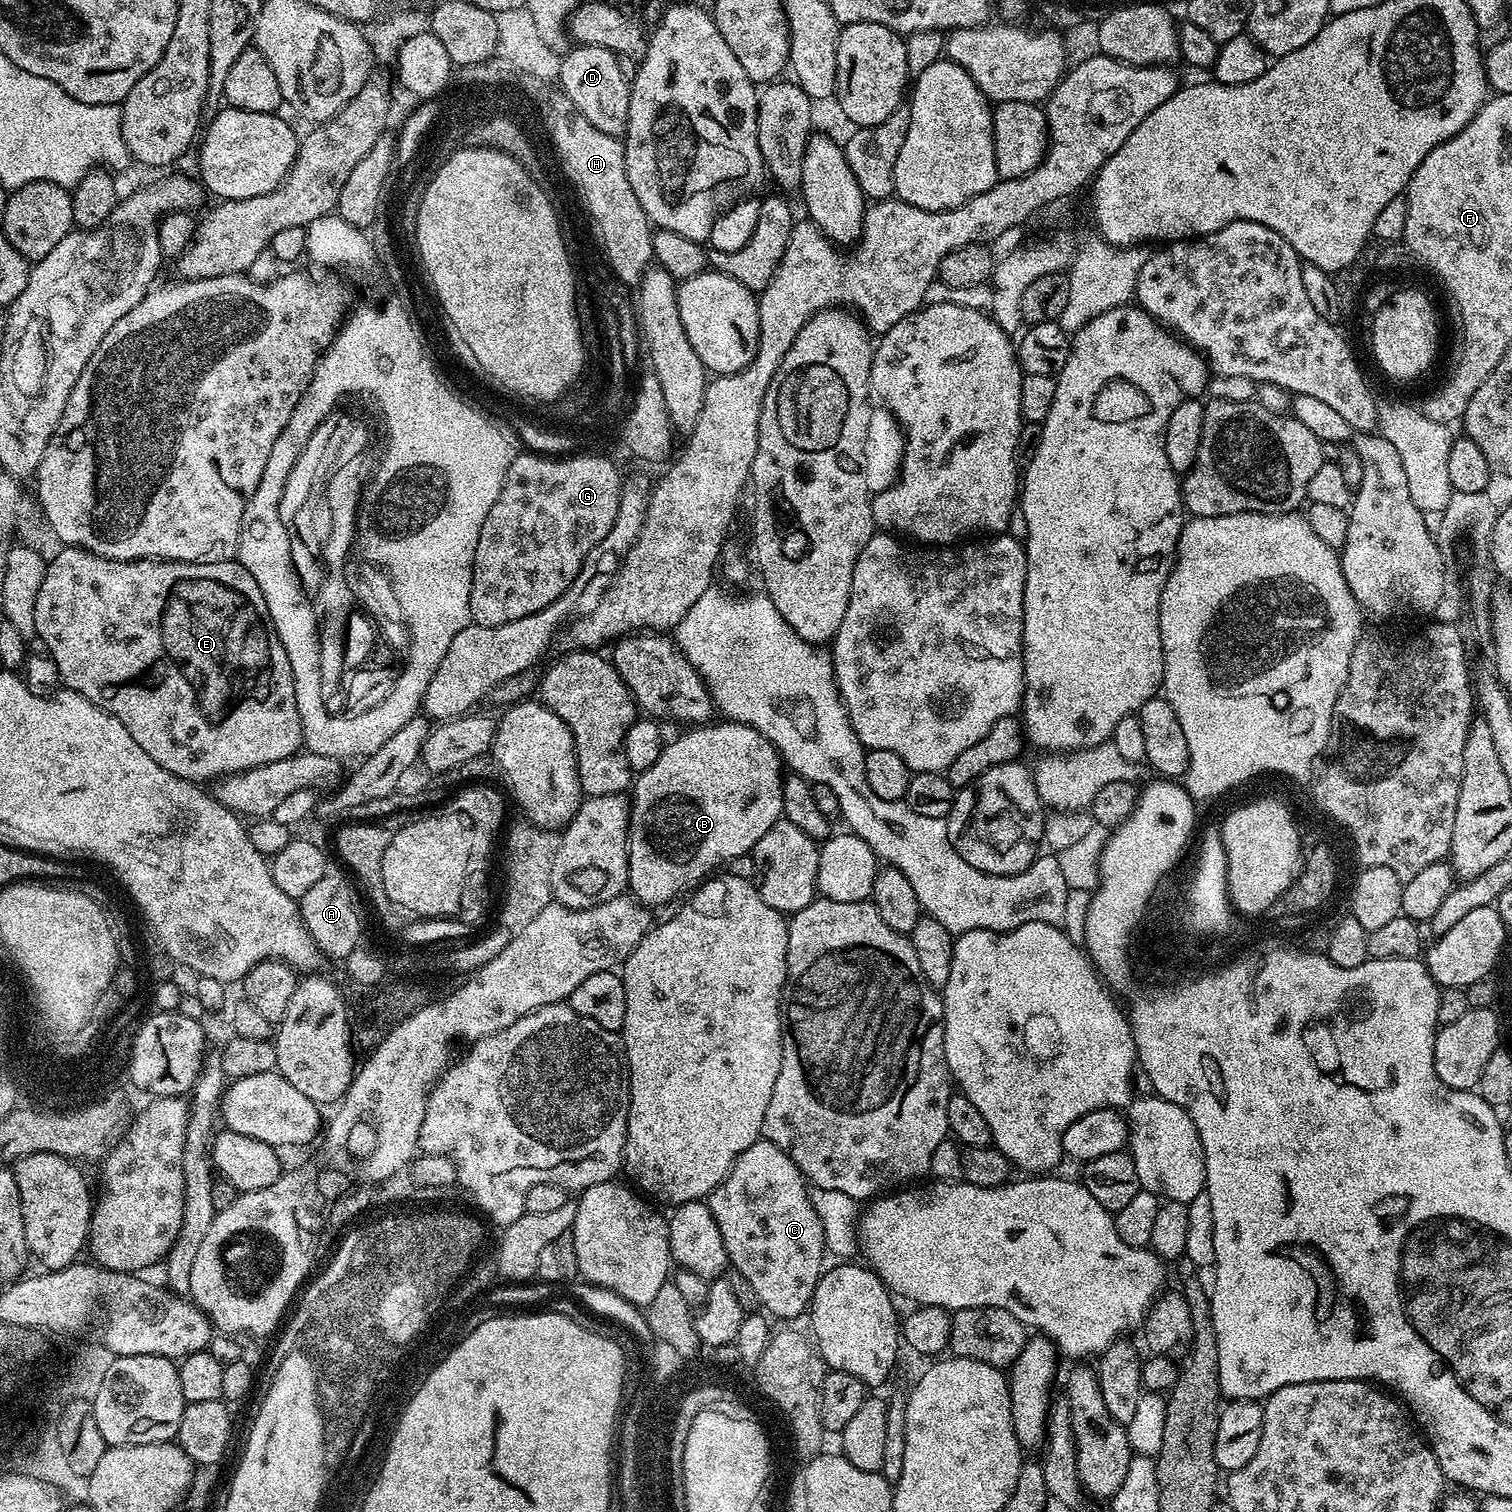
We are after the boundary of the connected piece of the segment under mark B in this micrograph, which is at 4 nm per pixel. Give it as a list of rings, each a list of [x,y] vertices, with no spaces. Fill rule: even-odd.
[[[709,722],[703,726],[693,727],[691,730],[684,730],[677,740],[669,739],[664,745],[662,754],[658,754],[658,762],[650,766],[650,770],[639,773],[635,777],[630,789],[630,811],[628,813],[628,887],[631,893],[640,904],[653,906],[652,904],[668,904],[675,896],[683,897],[691,893],[709,874],[715,873],[730,858],[747,856],[751,853],[752,847],[774,826],[782,816],[782,790],[784,789],[784,776],[780,753],[776,747],[768,741],[758,730],[754,730],[745,724],[734,724],[731,722],[720,722],[716,724]]]

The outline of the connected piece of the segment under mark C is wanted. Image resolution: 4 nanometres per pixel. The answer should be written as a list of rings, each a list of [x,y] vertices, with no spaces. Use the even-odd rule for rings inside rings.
[[[766,1139],[755,1140],[745,1152],[743,1152],[734,1162],[734,1166],[728,1171],[728,1177],[725,1178],[706,1197],[708,1209],[714,1214],[714,1222],[718,1222],[718,1230],[722,1230],[722,1242],[726,1246],[726,1254],[728,1255],[728,1263],[731,1267],[737,1268],[744,1277],[750,1282],[750,1286],[754,1286],[754,1294],[758,1294],[760,1299],[760,1308],[765,1313],[771,1314],[777,1321],[789,1320],[795,1316],[805,1315],[809,1311],[812,1295],[816,1289],[816,1283],[819,1282],[822,1273],[825,1271],[824,1256],[826,1257],[826,1249],[824,1246],[824,1230],[822,1228],[822,1218],[818,1218],[818,1214],[814,1210],[814,1206],[810,1202],[808,1193],[810,1185],[805,1180],[804,1175],[798,1170],[798,1166],[794,1166],[792,1159],[782,1150],[778,1150],[778,1146],[774,1146],[774,1142]]]

